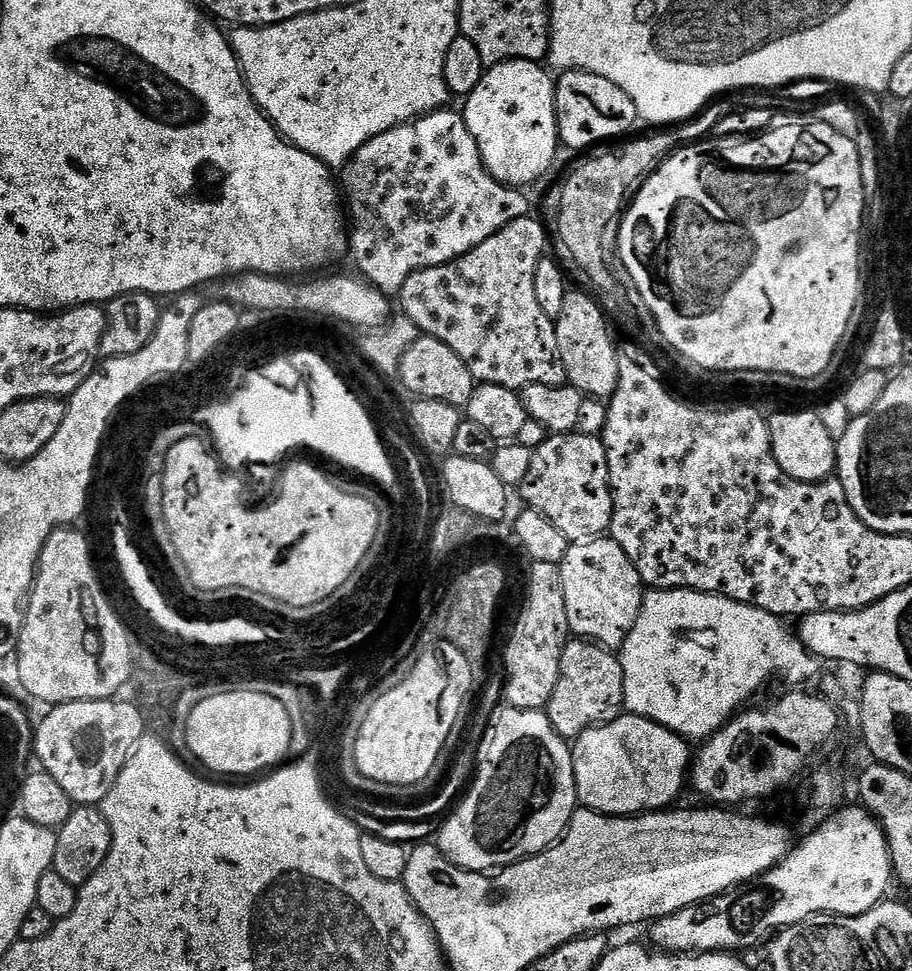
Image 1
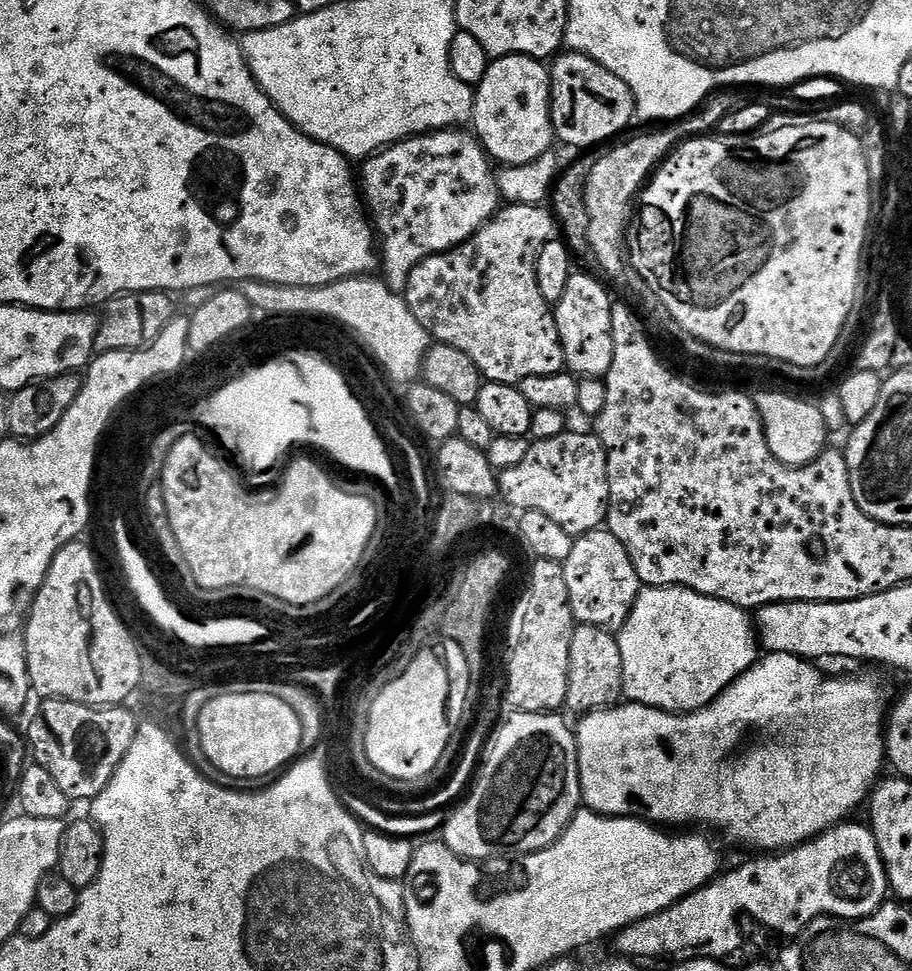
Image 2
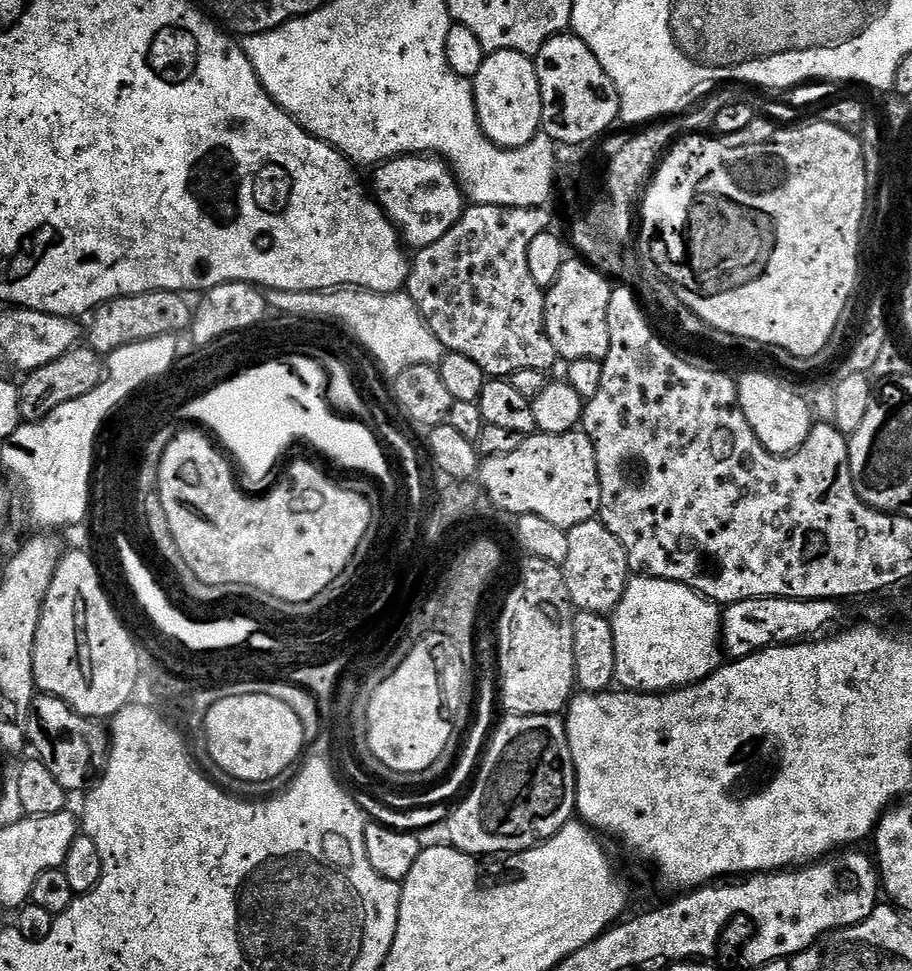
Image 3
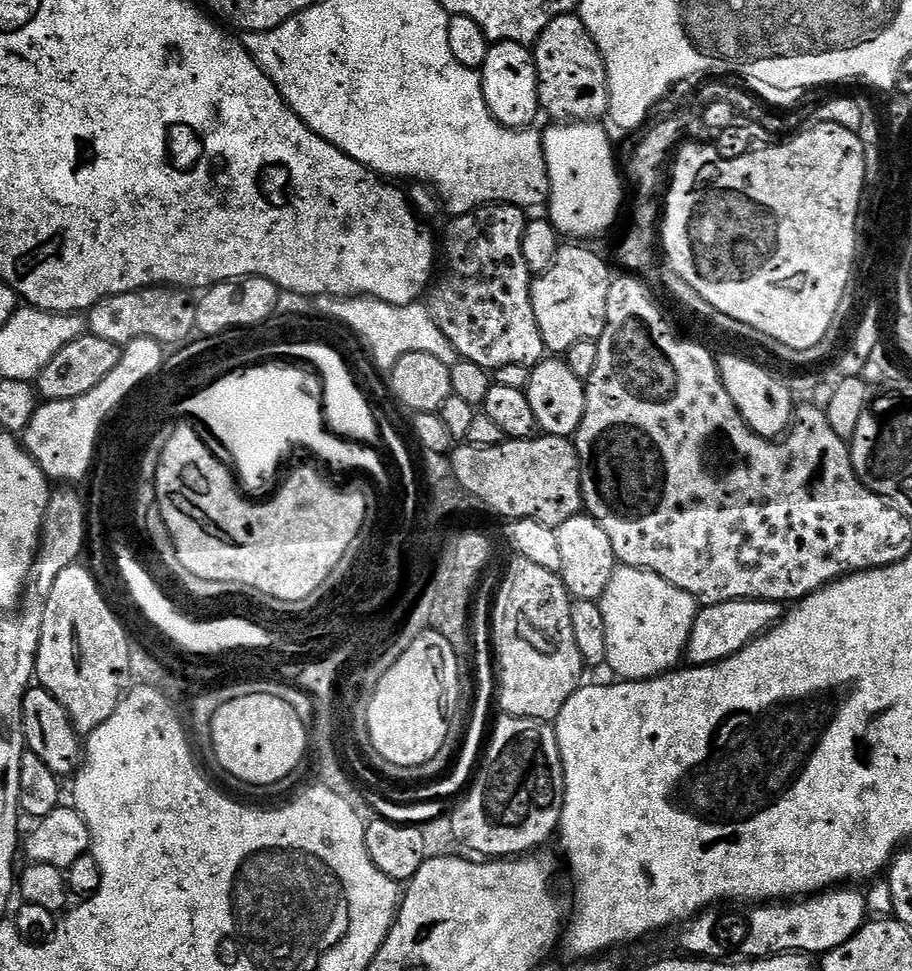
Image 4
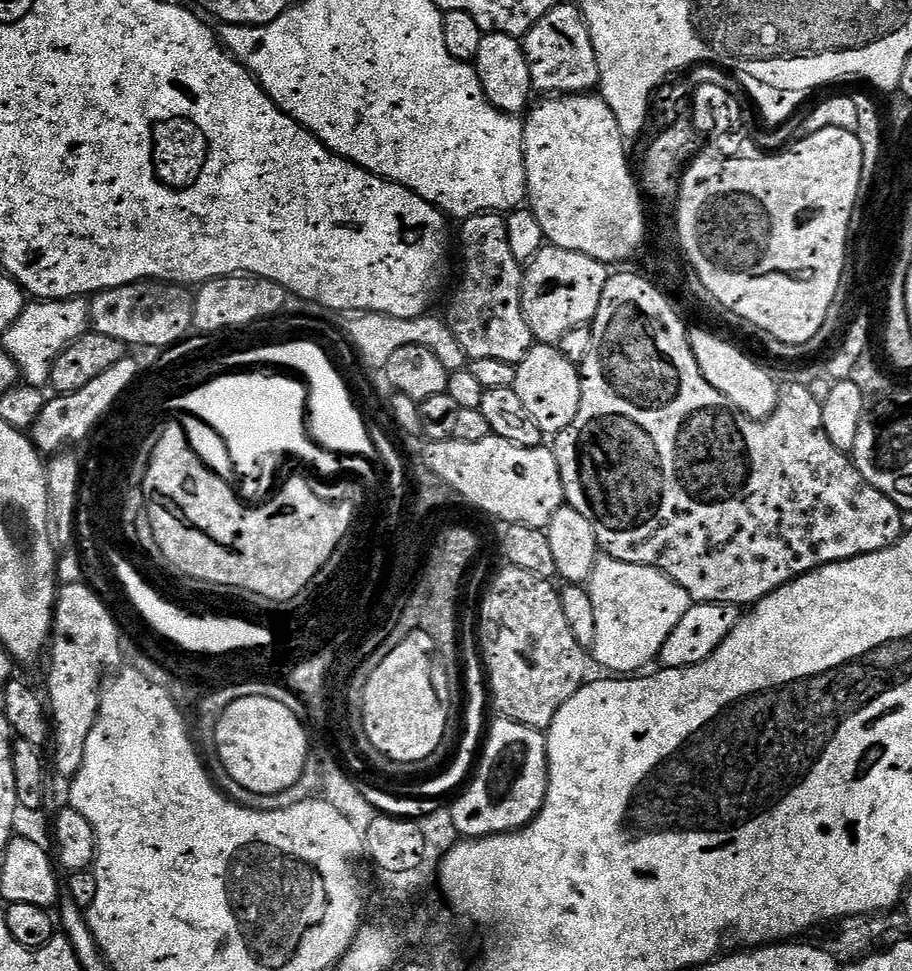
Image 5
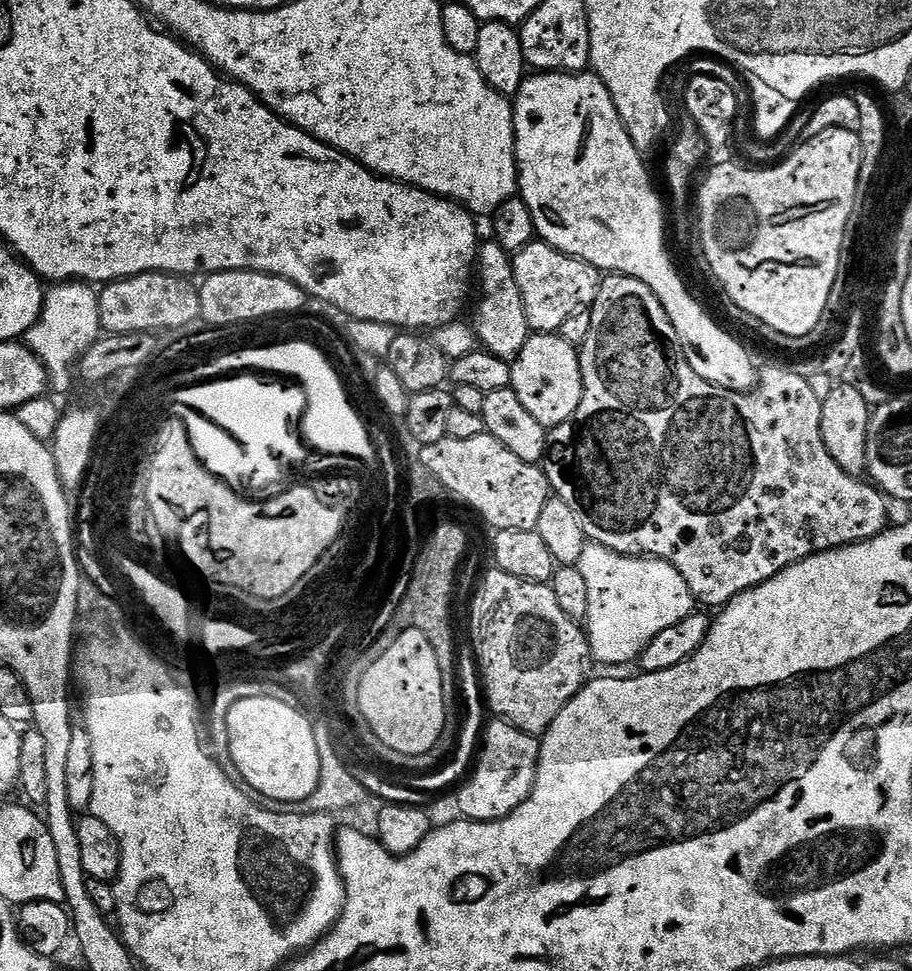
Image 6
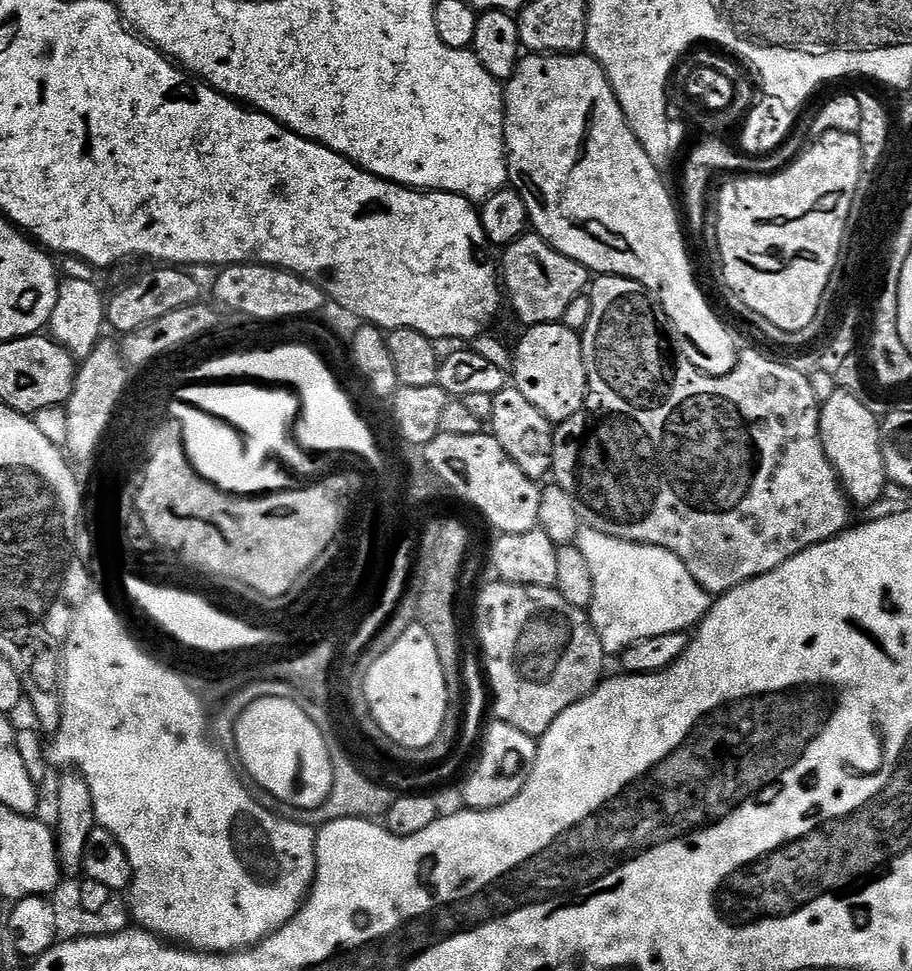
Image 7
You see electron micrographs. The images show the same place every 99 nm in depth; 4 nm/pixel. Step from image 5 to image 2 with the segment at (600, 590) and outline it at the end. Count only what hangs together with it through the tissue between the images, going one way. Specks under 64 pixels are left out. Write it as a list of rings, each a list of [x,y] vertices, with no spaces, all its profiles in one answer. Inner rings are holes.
[[[641,587],[638,598],[616,636],[622,650],[623,699],[663,712],[696,712],[730,687],[758,659],[754,620],[745,609],[725,600],[698,594],[689,588]]]

